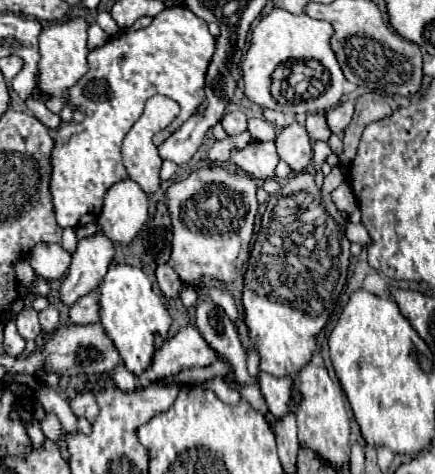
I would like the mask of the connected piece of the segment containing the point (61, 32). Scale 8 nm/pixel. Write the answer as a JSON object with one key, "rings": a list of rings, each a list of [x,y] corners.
{"rings":[[[70,19],[62,23],[54,23],[40,35],[40,63],[38,63],[38,91],[46,97],[44,105],[52,113],[60,113],[66,105],[68,91],[78,83],[80,77],[86,75],[86,29],[84,19]]]}

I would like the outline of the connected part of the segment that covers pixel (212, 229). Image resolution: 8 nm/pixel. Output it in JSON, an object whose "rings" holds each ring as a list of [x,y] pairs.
{"rings":[[[202,167],[188,175],[188,179],[172,183],[168,187],[168,209],[172,215],[172,261],[174,271],[186,285],[200,285],[200,279],[210,277],[224,283],[232,283],[240,265],[248,259],[250,241],[254,235],[254,217],[258,213],[256,181],[242,171],[230,171],[224,167]]]}

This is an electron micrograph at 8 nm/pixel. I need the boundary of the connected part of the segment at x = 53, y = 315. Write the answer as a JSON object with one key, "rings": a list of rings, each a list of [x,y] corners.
{"rings":[[[48,305],[44,311],[40,311],[40,325],[42,325],[42,331],[46,333],[58,327],[58,311],[54,309],[54,305]]]}

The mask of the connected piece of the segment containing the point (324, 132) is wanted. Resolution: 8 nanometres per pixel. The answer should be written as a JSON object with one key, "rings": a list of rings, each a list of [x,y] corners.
{"rings":[[[314,113],[314,115],[308,115],[306,119],[306,131],[310,135],[312,141],[328,141],[332,131],[324,119],[322,113]]]}

